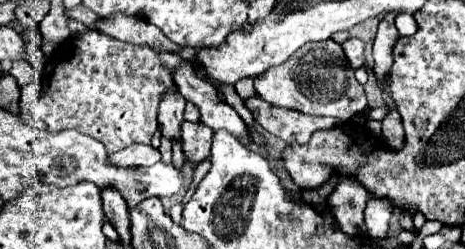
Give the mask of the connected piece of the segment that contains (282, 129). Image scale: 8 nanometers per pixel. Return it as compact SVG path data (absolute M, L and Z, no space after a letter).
M258 95L246 99L244 103L252 111L256 123L260 123L268 133L284 139L288 145L292 145L294 141L300 145L306 145L312 133L344 125L342 121L332 117L312 117L294 109L274 107Z

